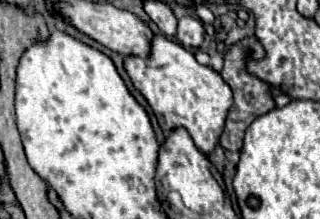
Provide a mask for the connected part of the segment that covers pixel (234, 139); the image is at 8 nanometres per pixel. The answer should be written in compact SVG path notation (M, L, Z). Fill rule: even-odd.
M254 34L238 40L236 44L230 44L228 46L228 54L224 54L224 68L222 68L220 76L226 80L226 84L234 92L234 104L232 104L228 116L226 116L226 124L224 124L224 130L220 134L220 146L224 150L238 152L242 148L242 136L244 136L246 128L258 116L262 116L262 114L266 114L266 112L276 108L274 98L272 98L272 86L268 86L268 82L256 78L254 74L248 74L248 70L246 70L248 60L262 60L262 58L264 58L264 48L262 48L262 44L258 42L258 38Z

